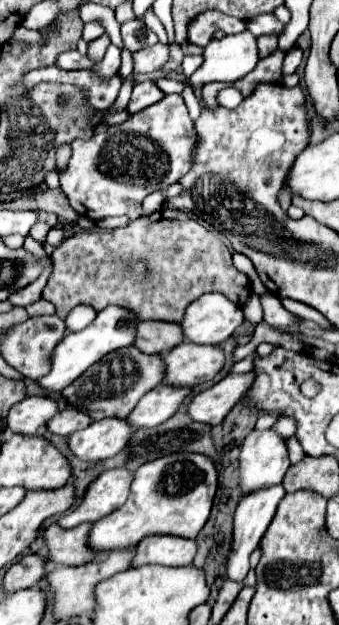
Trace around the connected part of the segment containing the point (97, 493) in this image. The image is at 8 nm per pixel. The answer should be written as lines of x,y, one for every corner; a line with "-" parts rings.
122,467
104,471
88,487
82,503
74,511
62,515
58,519
58,525
70,529
70,527
78,527
80,523
94,523
104,515
120,509
128,499
132,475
134,475
132,471
124,471

